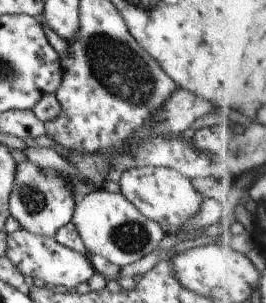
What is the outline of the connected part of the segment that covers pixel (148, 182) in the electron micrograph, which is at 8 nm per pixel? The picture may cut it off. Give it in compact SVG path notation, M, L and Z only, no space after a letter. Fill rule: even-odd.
M134 167L123 171L121 193L129 200L138 212L147 219L158 223L167 235L177 234L180 228L199 211L201 202L208 190L198 190L191 182L178 171L170 167Z

